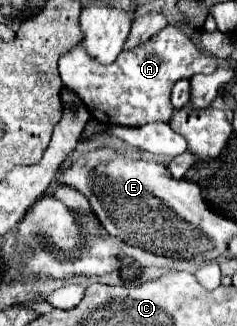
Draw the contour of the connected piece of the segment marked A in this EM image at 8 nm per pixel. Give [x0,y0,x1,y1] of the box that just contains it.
[60,25,218,127]

